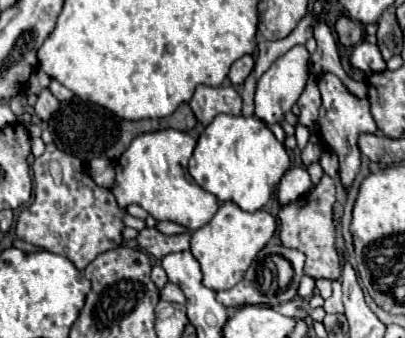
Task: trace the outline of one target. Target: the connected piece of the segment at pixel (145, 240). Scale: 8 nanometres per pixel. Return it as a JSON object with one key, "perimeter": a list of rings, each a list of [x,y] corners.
{"perimeter":[[[143,229],[137,235],[137,243],[139,247],[143,247],[147,253],[155,255],[155,257],[165,257],[169,253],[177,253],[177,251],[187,251],[189,249],[189,241],[191,235],[189,233],[179,233],[179,235],[161,235],[157,229]]]}

